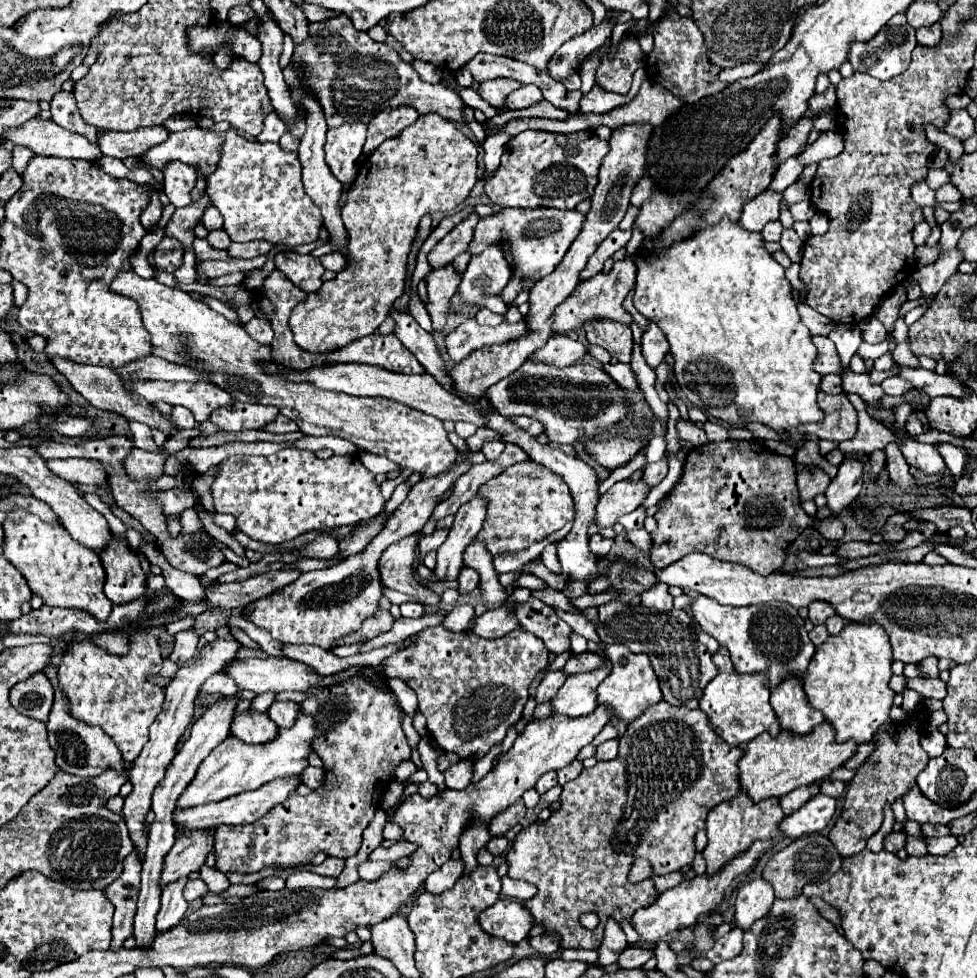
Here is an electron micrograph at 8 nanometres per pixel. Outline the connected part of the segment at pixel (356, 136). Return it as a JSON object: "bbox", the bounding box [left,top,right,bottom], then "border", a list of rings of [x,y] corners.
{"bbox":[324,124,364,184],"border":[[[344,124],[328,130],[328,140],[324,146],[326,164],[342,184],[350,184],[350,180],[356,176],[356,160],[362,154],[364,142],[364,124]]]}

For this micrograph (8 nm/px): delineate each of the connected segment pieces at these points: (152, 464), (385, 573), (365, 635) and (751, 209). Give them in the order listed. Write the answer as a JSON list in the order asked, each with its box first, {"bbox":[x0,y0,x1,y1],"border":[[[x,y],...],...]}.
[{"bbox":[124,448,166,482],"border":[[[132,448],[124,458],[124,472],[132,482],[142,482],[142,480],[152,480],[162,476],[164,464],[166,458],[162,454]]]},{"bbox":[380,534,440,612],"border":[[[418,534],[390,544],[390,548],[386,548],[380,556],[380,580],[386,588],[418,598],[418,602],[432,612],[440,606],[440,596],[432,592],[428,586],[418,584],[414,576],[416,544]]]},{"bbox":[338,608,394,644],"border":[[[380,608],[380,610],[376,612],[376,616],[364,620],[364,624],[362,624],[362,628],[360,628],[358,632],[346,636],[346,638],[344,638],[342,642],[338,642],[338,644],[352,644],[352,642],[358,642],[358,640],[370,640],[370,638],[374,638],[374,636],[390,630],[390,628],[392,628],[392,622],[394,622],[394,618],[390,616],[390,612],[386,612],[386,610]]]},{"bbox":[738,190,782,232],"border":[[[770,190],[758,194],[754,200],[750,200],[744,206],[744,212],[742,212],[738,224],[744,226],[746,230],[760,232],[766,222],[770,222],[772,218],[774,220],[778,218],[780,200],[782,200],[782,194],[776,194],[776,192],[770,192]]]}]

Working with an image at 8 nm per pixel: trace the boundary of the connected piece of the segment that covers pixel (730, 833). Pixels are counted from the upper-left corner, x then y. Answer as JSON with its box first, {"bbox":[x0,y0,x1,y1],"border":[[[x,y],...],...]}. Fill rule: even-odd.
{"bbox":[702,792,784,876],"border":[[[740,792],[736,798],[718,804],[708,814],[708,820],[706,820],[708,846],[702,852],[702,856],[706,860],[706,874],[714,876],[724,864],[728,864],[736,856],[744,854],[756,840],[778,842],[782,838],[780,832],[778,832],[778,822],[782,818],[784,818],[784,812],[778,804],[778,798],[768,798],[768,800],[754,804],[744,792]]]}

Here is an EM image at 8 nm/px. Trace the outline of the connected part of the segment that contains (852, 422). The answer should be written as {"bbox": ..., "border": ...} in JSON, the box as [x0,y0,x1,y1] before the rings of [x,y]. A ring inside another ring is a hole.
{"bbox":[792,392,858,444],"border":[[[818,392],[818,406],[824,410],[824,420],[816,424],[804,424],[798,426],[792,432],[806,432],[806,434],[816,434],[820,440],[830,440],[840,444],[842,440],[852,440],[858,432],[858,416],[854,406],[850,404],[848,396],[842,394],[826,394]]]}

